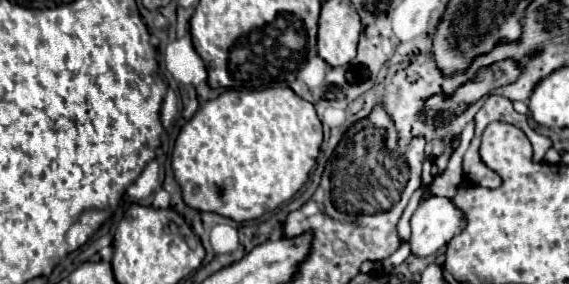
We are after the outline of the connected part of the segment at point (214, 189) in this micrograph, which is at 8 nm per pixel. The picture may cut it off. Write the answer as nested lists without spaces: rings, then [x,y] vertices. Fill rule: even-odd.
[[[266,88],[266,90],[252,90],[252,92],[238,92],[238,90],[226,90],[222,92],[218,98],[208,100],[194,116],[190,122],[186,122],[176,138],[174,144],[174,152],[172,152],[172,168],[174,168],[174,178],[182,188],[182,198],[184,202],[200,212],[216,212],[220,216],[226,216],[234,222],[250,222],[260,218],[266,212],[272,212],[274,208],[278,208],[282,202],[290,200],[308,180],[308,174],[312,170],[312,166],[316,164],[316,156],[320,152],[320,144],[322,144],[322,124],[316,116],[314,106],[304,100],[302,96],[298,96],[292,88]]]

